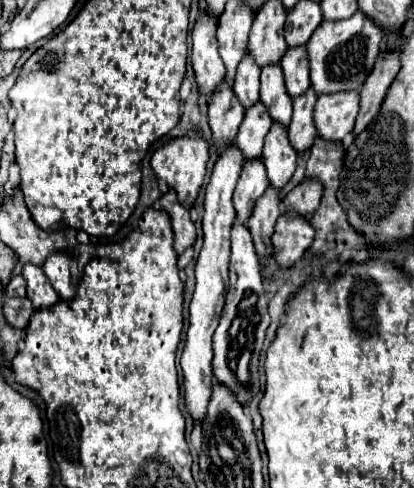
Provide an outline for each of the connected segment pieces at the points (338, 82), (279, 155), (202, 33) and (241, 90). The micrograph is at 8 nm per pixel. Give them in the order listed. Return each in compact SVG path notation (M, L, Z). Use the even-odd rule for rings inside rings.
M356 11L344 21L322 21L306 43L310 57L310 81L316 93L320 95L362 87L368 73L372 71L376 55L380 53L382 39L384 31L380 29L380 25L362 11Z
M272 123L270 131L264 139L262 157L264 157L270 185L284 187L296 169L298 151L292 147L288 129L282 123Z
M200 9L192 29L192 67L196 73L198 91L204 95L206 101L226 73L218 53L216 31L218 31L218 17Z
M246 51L246 55L242 57L238 71L236 71L236 79L234 79L234 91L240 99L240 103L244 107L250 107L252 103L258 101L258 89L260 89L260 67L254 61L252 53Z

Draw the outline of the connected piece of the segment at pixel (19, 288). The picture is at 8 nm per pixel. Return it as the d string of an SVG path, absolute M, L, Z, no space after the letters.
M22 275L12 277L12 281L6 287L6 295L8 297L24 297L26 295L26 283L24 283Z

